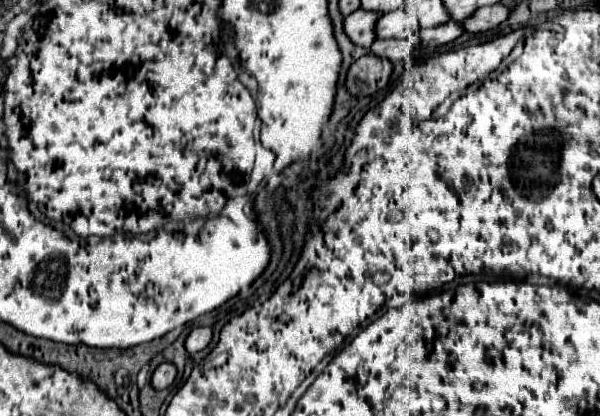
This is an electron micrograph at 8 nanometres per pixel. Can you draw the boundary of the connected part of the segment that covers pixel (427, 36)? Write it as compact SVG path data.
M449 20L447 24L441 24L441 26L435 26L435 28L427 28L427 30L419 30L419 38L423 40L423 46L425 44L441 46L441 44L457 40L465 32L465 28L461 28L461 24L463 22Z

